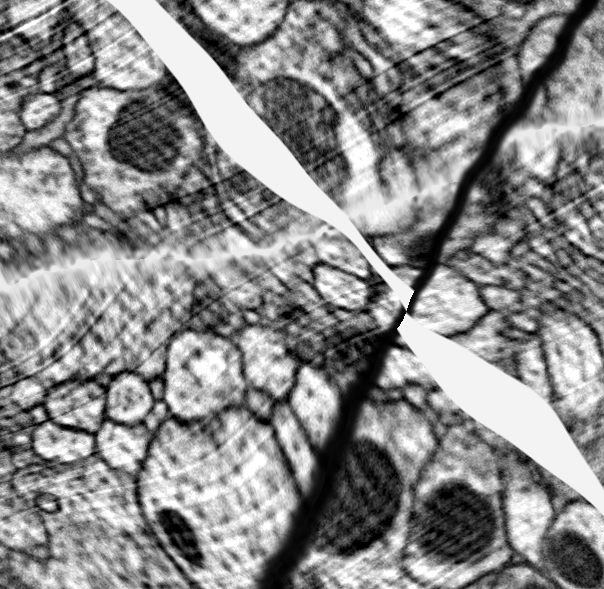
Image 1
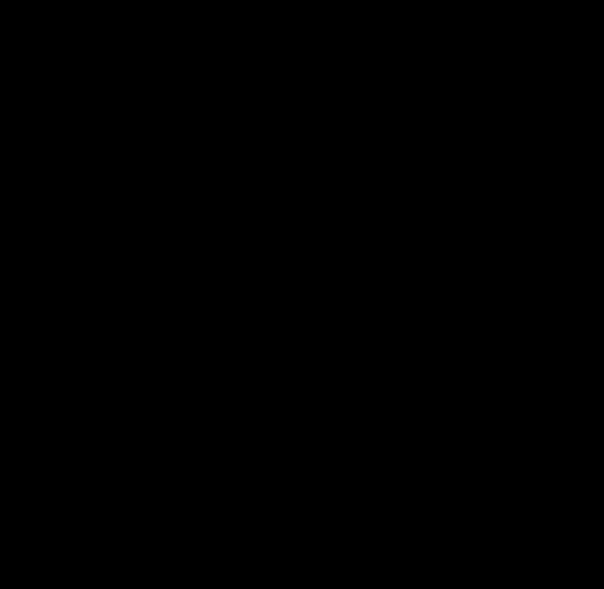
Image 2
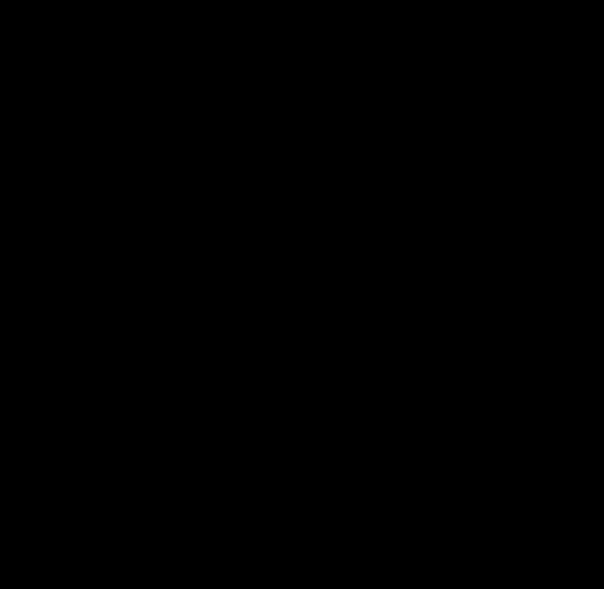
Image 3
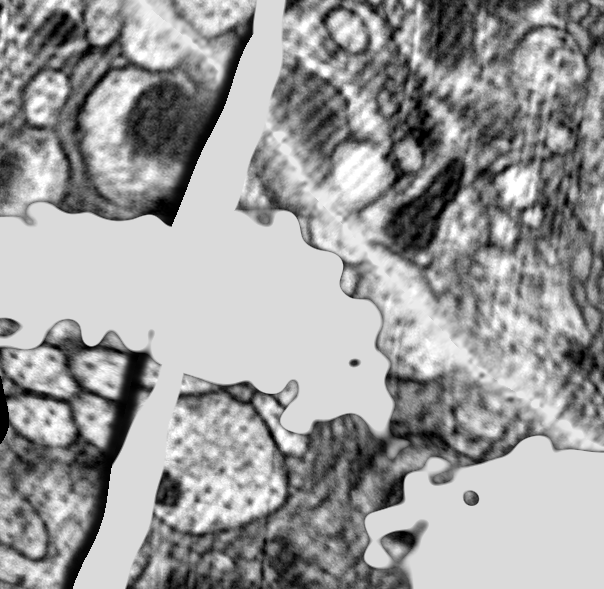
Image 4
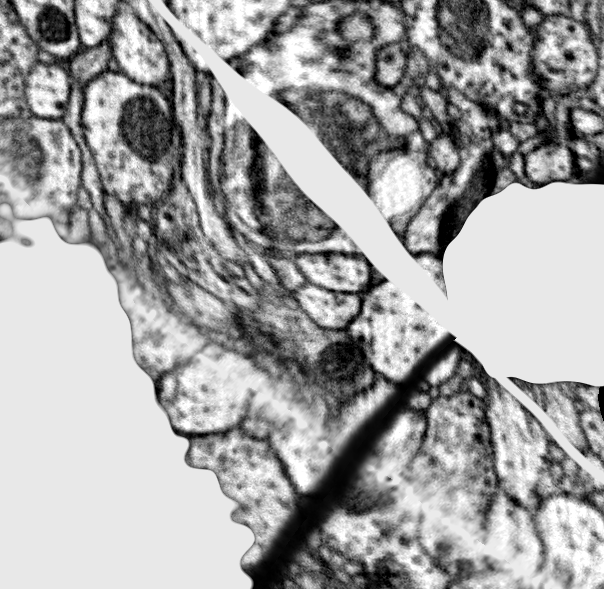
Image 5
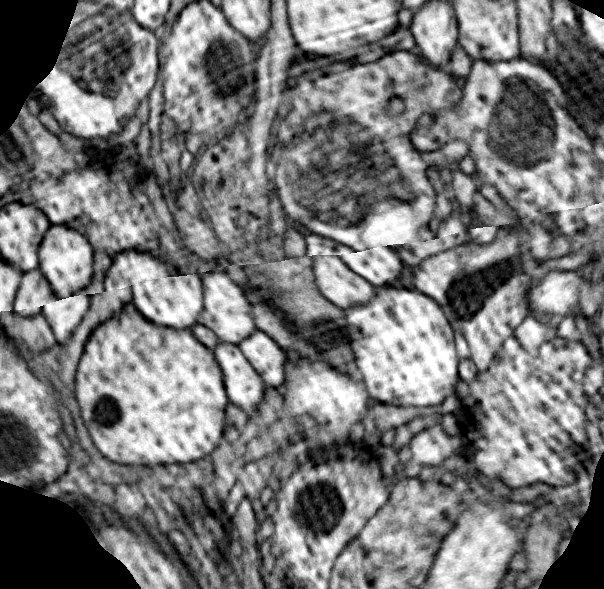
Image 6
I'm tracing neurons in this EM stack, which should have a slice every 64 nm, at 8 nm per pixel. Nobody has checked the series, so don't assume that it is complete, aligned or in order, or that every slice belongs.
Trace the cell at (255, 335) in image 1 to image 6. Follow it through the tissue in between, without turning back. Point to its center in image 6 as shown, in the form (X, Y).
(226, 316)

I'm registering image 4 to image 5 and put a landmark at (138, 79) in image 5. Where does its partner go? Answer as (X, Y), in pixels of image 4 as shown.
(154, 69)

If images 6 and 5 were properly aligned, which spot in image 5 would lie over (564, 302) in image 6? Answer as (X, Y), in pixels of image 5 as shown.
(556, 169)

